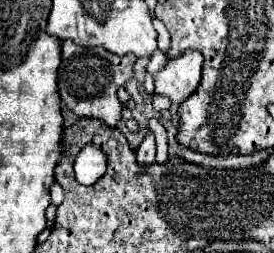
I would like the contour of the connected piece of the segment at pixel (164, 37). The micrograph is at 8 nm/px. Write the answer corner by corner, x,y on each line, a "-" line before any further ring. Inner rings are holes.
153,16
153,26
155,26
157,34
159,34
159,38
157,38
157,42
159,42
159,50
161,50
161,52
167,52
169,46
171,46
171,40
169,40
169,32
167,32
165,24
163,24
157,16

